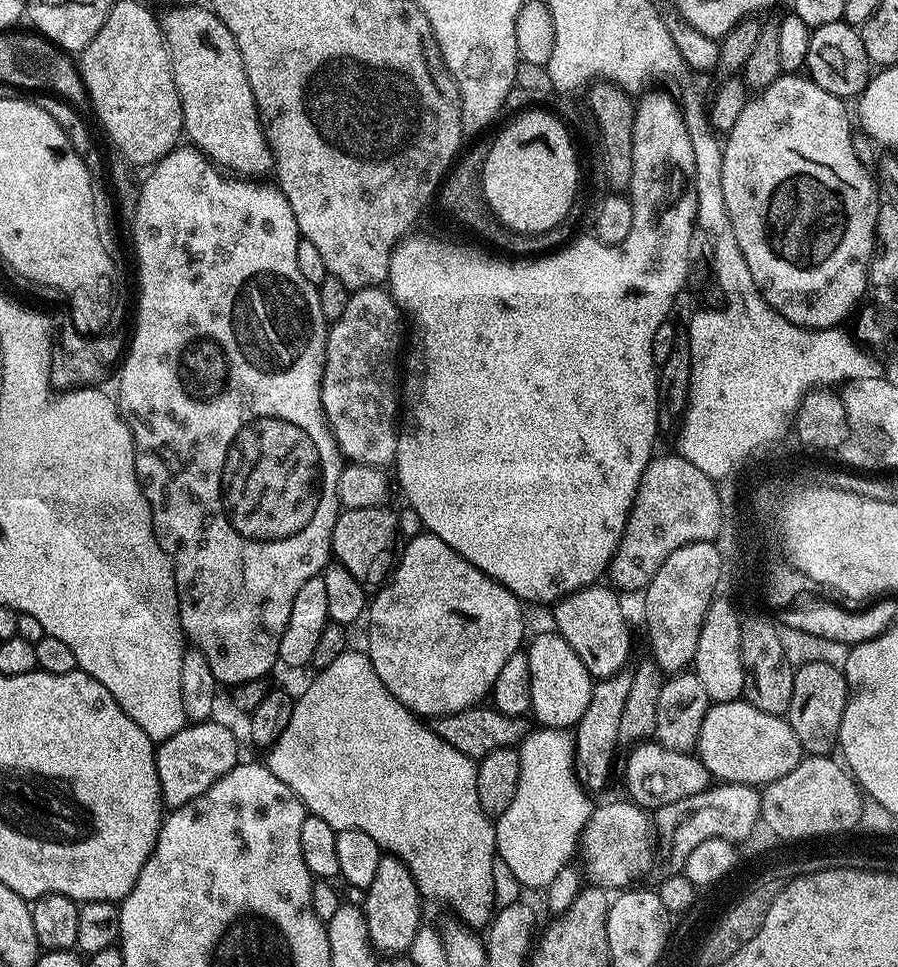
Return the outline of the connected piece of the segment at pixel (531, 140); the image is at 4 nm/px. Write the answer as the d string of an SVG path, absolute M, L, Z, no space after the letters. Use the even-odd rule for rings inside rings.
M525 110L512 118L492 145L487 145L484 167L480 169L480 190L487 211L505 229L513 228L516 234L547 234L569 219L568 211L576 200L576 187L580 184L580 164L568 134L569 129L559 115Z

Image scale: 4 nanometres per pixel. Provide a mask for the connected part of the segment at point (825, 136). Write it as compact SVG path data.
M781 74L770 87L749 99L742 114L738 114L738 122L734 122L723 141L722 194L726 194L726 210L730 214L730 222L734 222L734 235L738 237L738 246L742 246L746 266L750 266L750 274L754 274L754 282L766 302L770 302L770 306L774 306L778 314L803 328L834 328L843 325L843 320L855 310L856 303L863 298L864 291L869 291L870 288L868 267L876 245L876 219L882 200L881 197L876 197L873 173L864 169L854 154L851 142L854 120L850 115L850 108L844 104L847 103L841 97L830 94L830 90L822 90L822 86L815 84L807 74Z

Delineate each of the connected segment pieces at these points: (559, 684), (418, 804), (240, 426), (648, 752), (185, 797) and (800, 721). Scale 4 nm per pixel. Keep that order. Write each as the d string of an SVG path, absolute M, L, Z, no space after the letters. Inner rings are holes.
M555 630L540 632L526 644L530 662L530 694L536 712L536 724L545 728L575 729L586 714L594 677L586 670L582 658L574 654L570 642Z
M349 650L343 652L330 666L319 669L315 675L316 677L309 682L308 689L301 696L295 697L294 714L290 714L290 723L286 725L286 730L282 730L280 737L267 749L266 763L268 769L272 771L274 778L286 782L286 786L290 786L290 790L294 790L294 794L304 803L305 809L311 815L322 818L322 822L330 822L333 830L336 832L362 830L362 834L370 834L370 838L374 838L374 842L378 842L381 853L398 857L410 870L420 895L425 901L437 900L438 903L453 908L464 919L461 921L468 928L480 930L481 927L483 929L492 920L494 909L498 904L498 901L496 902L498 857L495 840L496 825L493 817L484 812L476 789L477 761L466 754L462 754L459 750L454 750L454 747L444 742L438 734L432 732L431 727L423 719L417 718L409 712L405 704L398 702L398 698L394 698L394 694L390 694L386 690L382 678L378 678L367 651Z
M177 146L167 152L158 163L151 165L148 177L139 185L139 196L132 220L132 244L136 247L136 260L140 263L140 309L136 312L136 333L126 348L120 368L120 396L118 395L118 407L124 421L128 423L128 429L132 432L132 438L136 442L136 473L140 479L142 490L152 507L152 521L154 522L154 534L162 546L162 550L172 559L172 569L176 579L178 590L178 602L180 603L180 625L184 628L184 635L190 641L191 647L202 650L206 654L206 662L210 662L210 670L214 670L214 678L217 685L231 686L250 682L251 680L263 680L269 674L272 667L277 667L280 658L280 643L282 634L286 630L286 622L290 622L290 610L294 607L294 594L298 594L302 582L310 582L310 578L321 575L333 559L332 535L334 534L334 522L342 509L338 498L338 478L342 467L342 457L336 440L332 437L332 430L324 419L324 408L320 404L320 383L324 377L324 355L328 345L329 325L322 314L322 306L318 306L317 285L306 282L302 270L298 270L298 242L302 238L298 230L298 222L294 222L294 210L290 210L290 202L284 197L279 187L266 188L254 182L247 182L242 178L229 178L221 169L217 168L211 160L202 152L197 152L191 146Z
M640 742L628 756L624 764L624 784L633 804L641 808L655 810L663 804L673 804L687 796L705 792L710 786L710 777L699 755L664 748L655 742Z
M189 723L157 747L156 769L165 809L181 808L186 802L196 800L238 763L235 734L224 724L212 723Z
M812 660L795 669L794 694L786 713L801 749L814 756L827 756L837 747L840 727L848 701L848 683L843 671L824 660Z

